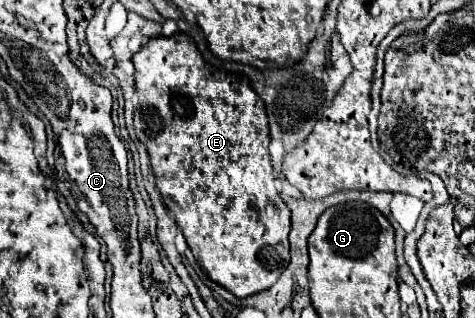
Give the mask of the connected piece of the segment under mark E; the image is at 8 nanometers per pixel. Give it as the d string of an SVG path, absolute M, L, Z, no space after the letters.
M184 32L168 38L150 38L148 44L134 54L132 62L136 66L134 76L138 94L134 112L136 136L150 154L156 188L186 236L196 262L210 280L238 298L270 288L290 264L290 208L274 186L268 152L268 116L262 98L258 98L244 74L208 68L194 40Z

